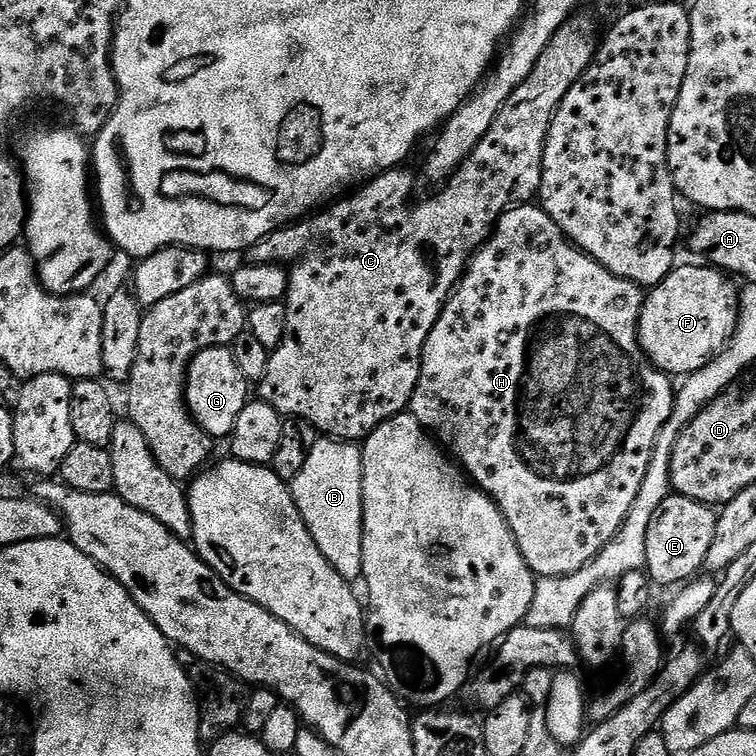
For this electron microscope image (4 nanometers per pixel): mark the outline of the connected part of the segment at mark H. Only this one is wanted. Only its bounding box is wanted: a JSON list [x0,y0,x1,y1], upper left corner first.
[411,202,676,577]

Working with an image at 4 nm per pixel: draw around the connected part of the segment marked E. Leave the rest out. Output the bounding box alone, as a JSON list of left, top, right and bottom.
[644,494,717,585]

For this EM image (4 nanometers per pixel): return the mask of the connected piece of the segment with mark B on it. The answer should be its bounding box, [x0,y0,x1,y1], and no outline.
[291,438,364,582]

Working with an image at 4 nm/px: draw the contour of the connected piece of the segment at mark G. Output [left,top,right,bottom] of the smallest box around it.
[184,347,249,438]

